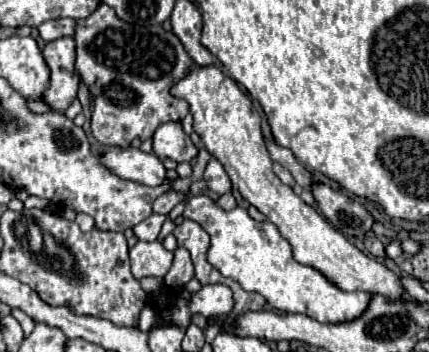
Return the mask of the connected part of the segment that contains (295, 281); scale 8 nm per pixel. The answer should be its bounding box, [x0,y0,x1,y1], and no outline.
[153,191,371,323]

